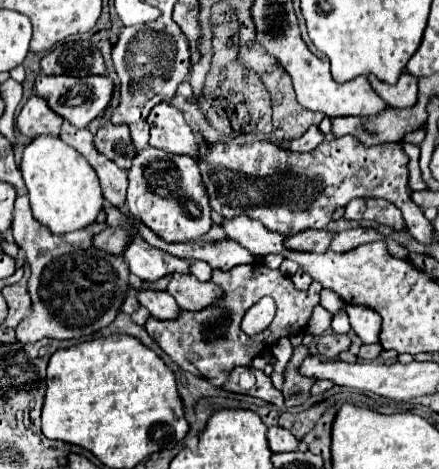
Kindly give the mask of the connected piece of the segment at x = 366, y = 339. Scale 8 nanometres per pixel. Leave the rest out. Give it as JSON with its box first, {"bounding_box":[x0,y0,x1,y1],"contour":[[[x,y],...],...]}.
{"bounding_box":[346,306,380,344],"contour":[[[346,306],[346,314],[350,318],[350,326],[356,332],[356,336],[364,344],[376,344],[378,342],[378,330],[380,330],[380,318],[374,314],[374,310],[366,310],[366,306]]]}

